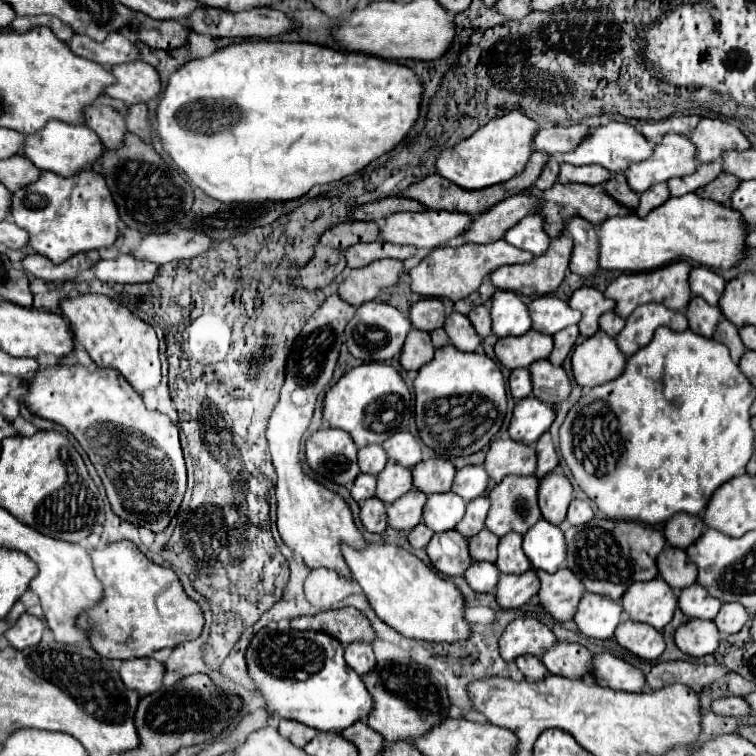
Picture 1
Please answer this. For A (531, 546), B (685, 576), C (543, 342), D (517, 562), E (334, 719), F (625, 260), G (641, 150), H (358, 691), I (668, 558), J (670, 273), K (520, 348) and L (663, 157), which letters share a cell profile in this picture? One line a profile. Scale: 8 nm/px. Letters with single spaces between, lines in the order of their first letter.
A
B I
C K
D
E H
F
G
J
L

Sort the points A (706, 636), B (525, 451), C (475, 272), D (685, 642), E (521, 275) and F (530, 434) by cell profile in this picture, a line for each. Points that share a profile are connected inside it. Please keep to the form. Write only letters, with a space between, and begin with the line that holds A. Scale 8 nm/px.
A D
B
C
E
F

